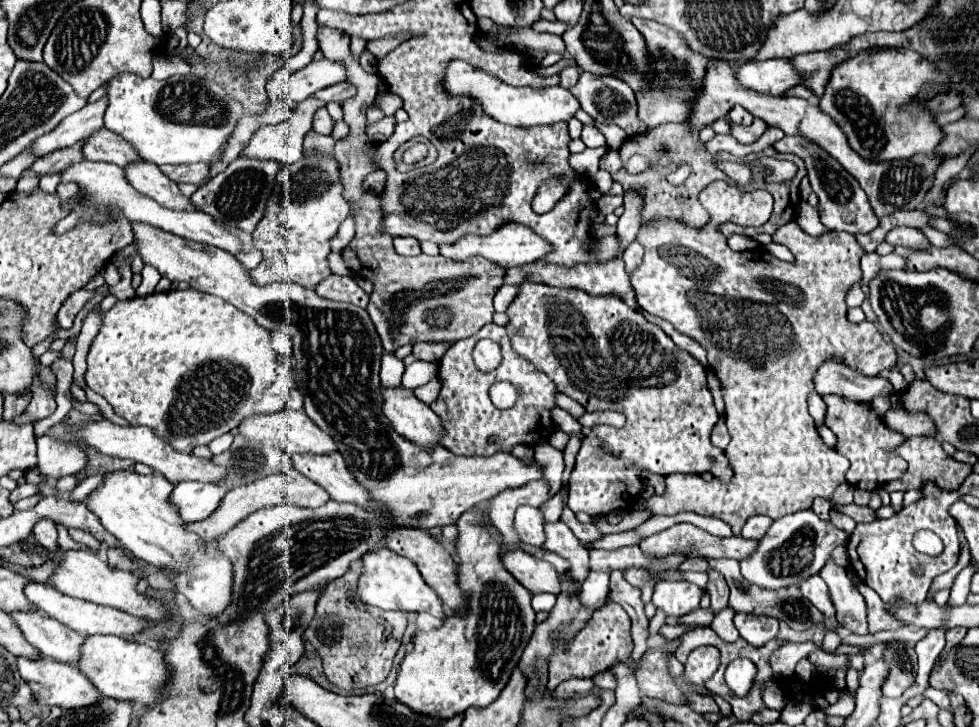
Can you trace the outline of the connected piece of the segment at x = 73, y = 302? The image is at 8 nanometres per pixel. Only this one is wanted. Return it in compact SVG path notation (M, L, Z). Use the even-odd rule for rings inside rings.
M78 290L78 292L74 292L74 294L62 304L62 308L60 308L58 314L56 314L56 318L58 318L58 322L60 322L60 328L64 328L64 330L72 328L76 314L78 314L78 312L86 306L86 302L88 302L90 298L94 298L96 294L98 294L96 290Z

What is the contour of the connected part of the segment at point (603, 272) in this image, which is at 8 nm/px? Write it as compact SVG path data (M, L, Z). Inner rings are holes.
M618 256L616 260L610 260L606 264L578 264L576 268L562 268L562 266L554 266L554 264L544 264L544 262L538 264L536 262L536 264L508 268L504 274L504 284L518 284L524 280L536 280L536 282L544 282L550 286L562 286L562 288L580 288L580 290L594 294L594 296L596 294L614 294L614 296L620 296L626 304L630 304L634 310L638 310L636 296L630 286L630 278L624 272L622 256Z

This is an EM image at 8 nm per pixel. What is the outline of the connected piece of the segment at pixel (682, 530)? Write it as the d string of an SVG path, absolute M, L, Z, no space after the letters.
M688 522L666 528L664 532L658 532L640 542L642 550L654 556L662 556L672 550L682 550L688 552L690 556L700 558L734 558L734 560L744 560L752 556L752 552L756 552L756 544L758 544L756 540L746 540L742 536L716 538Z

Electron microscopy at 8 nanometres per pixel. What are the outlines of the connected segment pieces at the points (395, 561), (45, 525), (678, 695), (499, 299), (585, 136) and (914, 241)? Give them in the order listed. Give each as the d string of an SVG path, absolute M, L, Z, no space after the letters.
M382 546L378 550L372 550L372 552L364 554L362 564L364 564L364 572L360 574L356 596L364 604L378 606L382 610L402 610L402 612L420 612L420 610L424 610L424 612L430 612L438 618L446 616L436 592L422 580L416 564L410 562L408 558L396 556L396 552Z
M38 520L36 522L36 528L32 530L36 542L48 550L54 550L58 544L56 544L56 524L50 522L50 520Z
M668 642L662 648L650 648L638 660L634 676L636 676L642 696L666 700L672 704L686 702L684 694L676 688L674 680L668 676L668 668L666 668L666 660L664 660L666 652L674 652L676 646L678 646L678 642Z
M502 286L494 296L494 310L504 312L512 302L512 298L516 296L516 292L518 292L518 286Z
M584 126L584 130L582 130L582 142L584 142L588 148L606 146L604 134L602 134L598 128L594 128L594 126Z
M900 226L894 228L886 234L886 242L892 246L906 246L910 250L928 250L932 244L930 240L916 228L908 228L908 226Z

